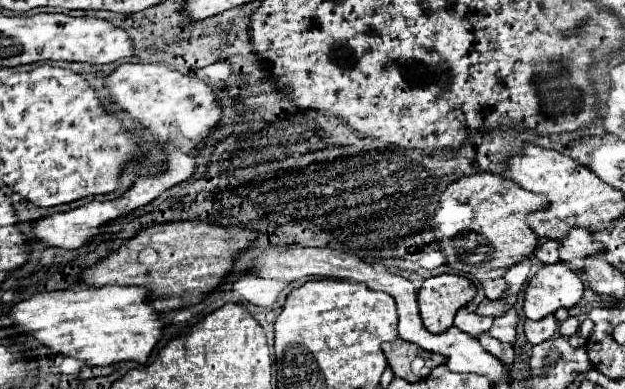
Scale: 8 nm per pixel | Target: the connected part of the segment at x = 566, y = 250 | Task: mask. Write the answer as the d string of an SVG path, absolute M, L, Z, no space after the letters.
M570 229L566 237L560 239L560 259L572 261L576 269L582 269L582 257L602 251L602 245L592 241L588 229Z

